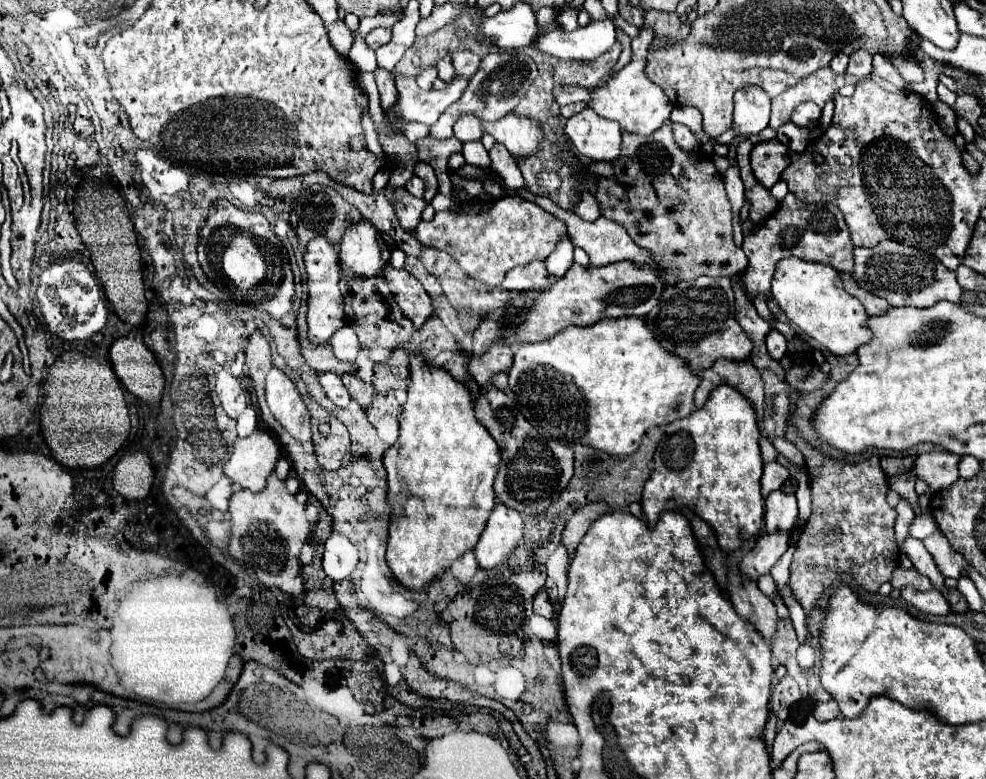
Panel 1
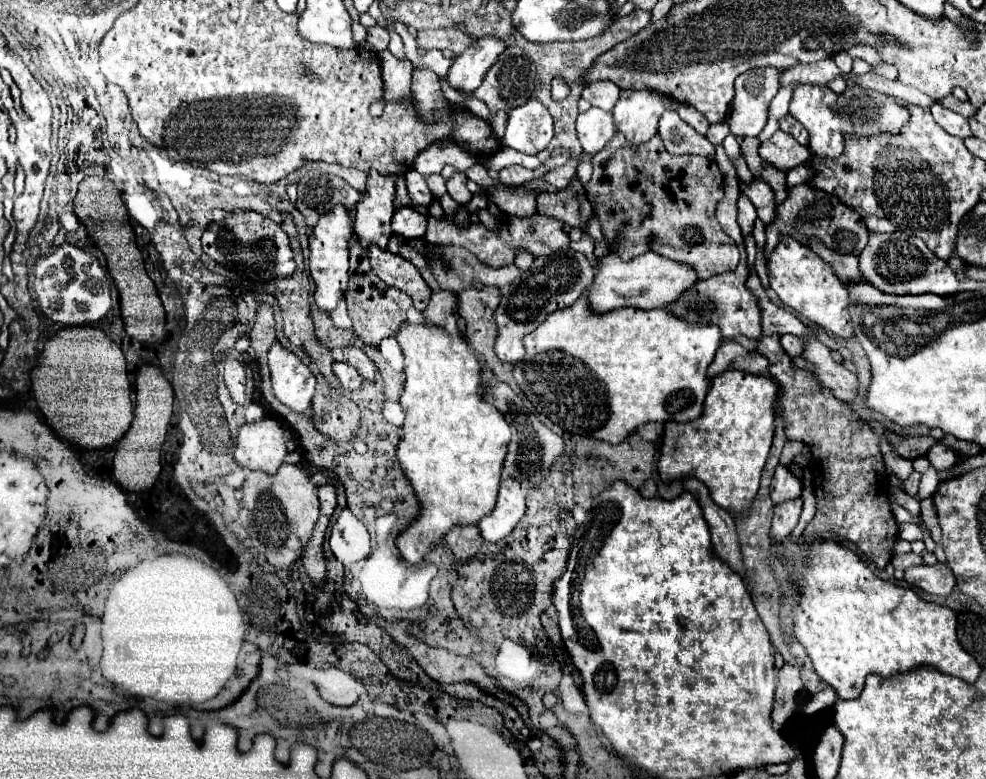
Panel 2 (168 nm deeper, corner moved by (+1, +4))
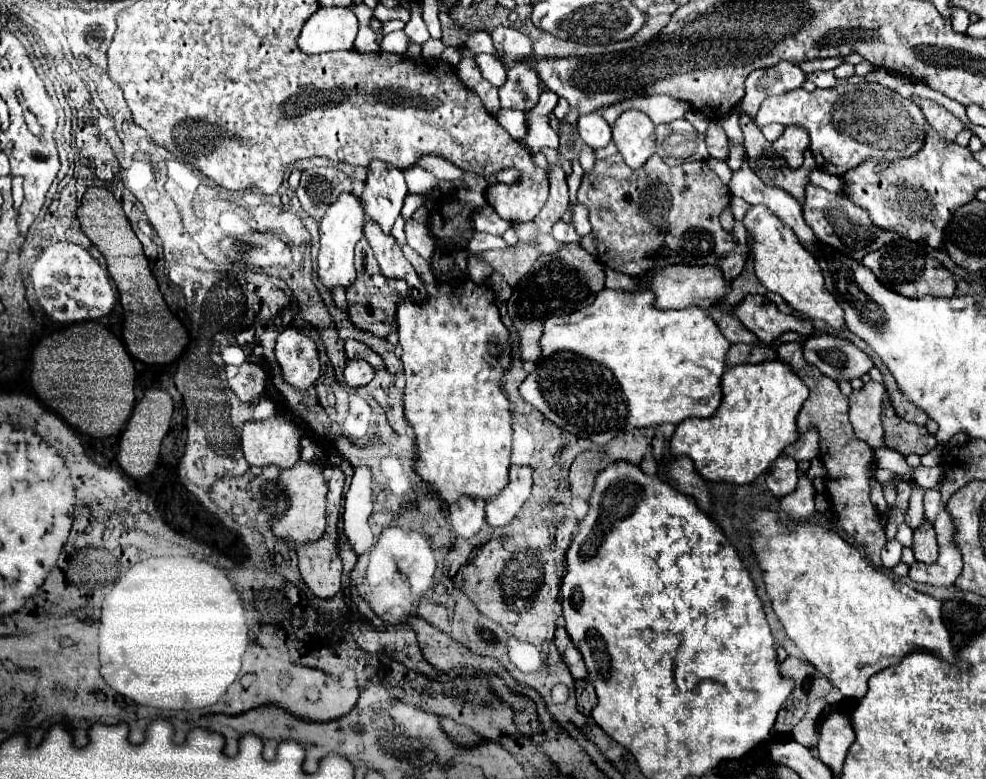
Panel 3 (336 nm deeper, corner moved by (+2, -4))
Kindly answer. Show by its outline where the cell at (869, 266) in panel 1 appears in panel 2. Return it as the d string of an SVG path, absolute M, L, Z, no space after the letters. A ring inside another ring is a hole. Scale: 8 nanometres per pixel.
M904 232L870 234L866 248L858 258L860 258L862 278L868 284L876 286L880 292L896 294L896 296L926 294L926 292L948 296L958 292L956 272L944 260L936 258L934 252L930 252L926 244L912 234L904 234Z

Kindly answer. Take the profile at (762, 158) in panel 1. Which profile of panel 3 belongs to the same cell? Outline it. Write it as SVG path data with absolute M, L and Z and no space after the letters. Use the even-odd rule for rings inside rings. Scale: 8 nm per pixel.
M787 126L785 134L773 142L773 148L783 154L791 168L799 168L803 164L803 154L809 146L811 138L801 126Z

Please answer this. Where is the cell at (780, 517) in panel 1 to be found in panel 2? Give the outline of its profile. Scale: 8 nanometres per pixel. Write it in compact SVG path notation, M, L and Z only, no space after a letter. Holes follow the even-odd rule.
M778 466L774 480L772 480L772 490L770 490L770 498L774 502L774 506L778 506L780 502L788 502L792 498L800 498L802 494L802 484L796 476L792 476L788 472L788 468Z

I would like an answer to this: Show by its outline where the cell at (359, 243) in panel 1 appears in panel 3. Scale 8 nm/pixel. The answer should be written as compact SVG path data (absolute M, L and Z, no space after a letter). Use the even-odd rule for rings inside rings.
M371 162L367 166L367 182L361 194L365 216L381 226L385 234L391 232L393 222L399 218L407 184L403 172L387 162Z

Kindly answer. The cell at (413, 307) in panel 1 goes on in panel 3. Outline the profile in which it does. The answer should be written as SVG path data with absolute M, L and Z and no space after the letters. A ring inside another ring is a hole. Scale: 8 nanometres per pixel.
M367 220L365 222L365 238L369 240L373 254L383 270L385 276L389 278L403 278L413 294L413 300L421 302L427 292L425 286L421 282L421 278L417 276L417 272L413 270L411 262L405 260L401 246L395 242L395 238L391 234L383 234L383 230L379 230L379 226L375 226L375 222Z

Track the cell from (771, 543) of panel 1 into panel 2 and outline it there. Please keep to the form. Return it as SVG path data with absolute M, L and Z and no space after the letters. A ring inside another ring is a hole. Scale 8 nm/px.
M788 500L780 506L774 506L774 518L772 518L772 528L770 528L770 538L774 542L782 542L796 526L798 518L802 512L802 500Z

